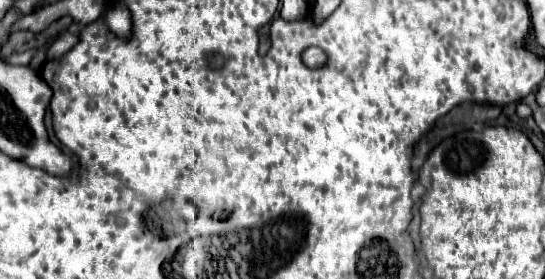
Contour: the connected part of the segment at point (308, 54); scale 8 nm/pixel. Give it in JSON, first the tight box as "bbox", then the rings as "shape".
{"bbox":[302,48,328,68],"shape":[[[308,48],[308,50],[304,50],[302,60],[306,60],[306,64],[308,64],[310,68],[322,68],[322,66],[326,66],[328,56],[326,56],[324,50],[320,50],[320,48]]]}

